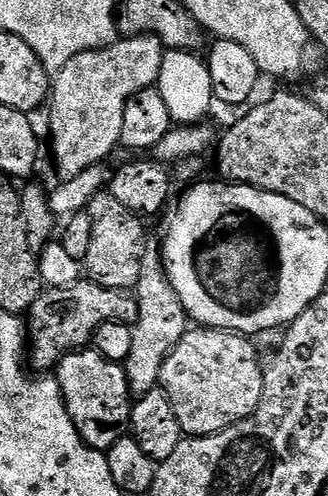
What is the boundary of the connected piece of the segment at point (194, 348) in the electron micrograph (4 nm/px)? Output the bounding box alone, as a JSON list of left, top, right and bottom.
[159,328,264,436]

